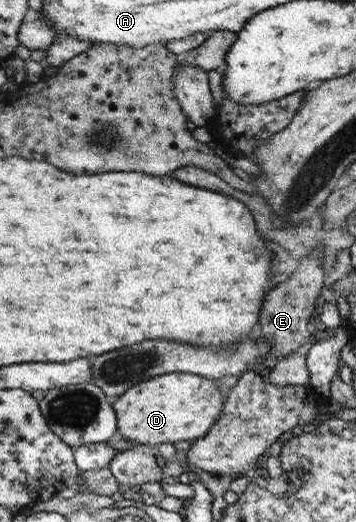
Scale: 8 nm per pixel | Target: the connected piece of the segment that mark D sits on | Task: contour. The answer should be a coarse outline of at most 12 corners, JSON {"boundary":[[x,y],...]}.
{"boundary":[[166,373],[113,404],[118,437],[194,441],[223,409],[215,383]]}

